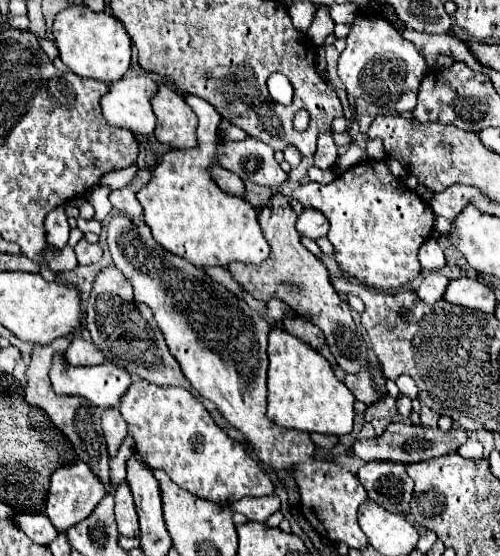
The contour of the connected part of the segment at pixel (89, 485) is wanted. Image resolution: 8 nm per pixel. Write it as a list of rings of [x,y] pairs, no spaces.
[[[77,461],[69,467],[61,467],[51,475],[51,487],[49,487],[49,495],[47,495],[47,517],[53,523],[53,527],[57,531],[67,531],[69,527],[81,523],[81,519],[89,517],[89,511],[93,511],[93,507],[99,503],[99,499],[105,495],[105,485],[103,481],[93,473],[93,469],[83,463]]]

